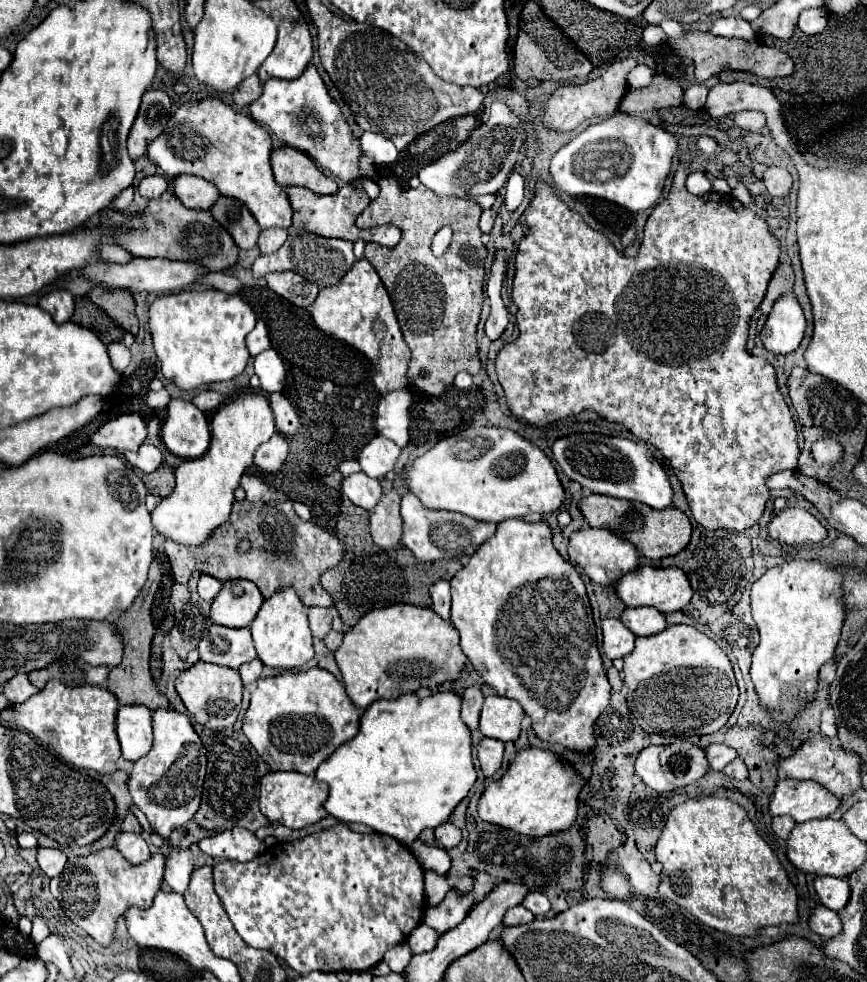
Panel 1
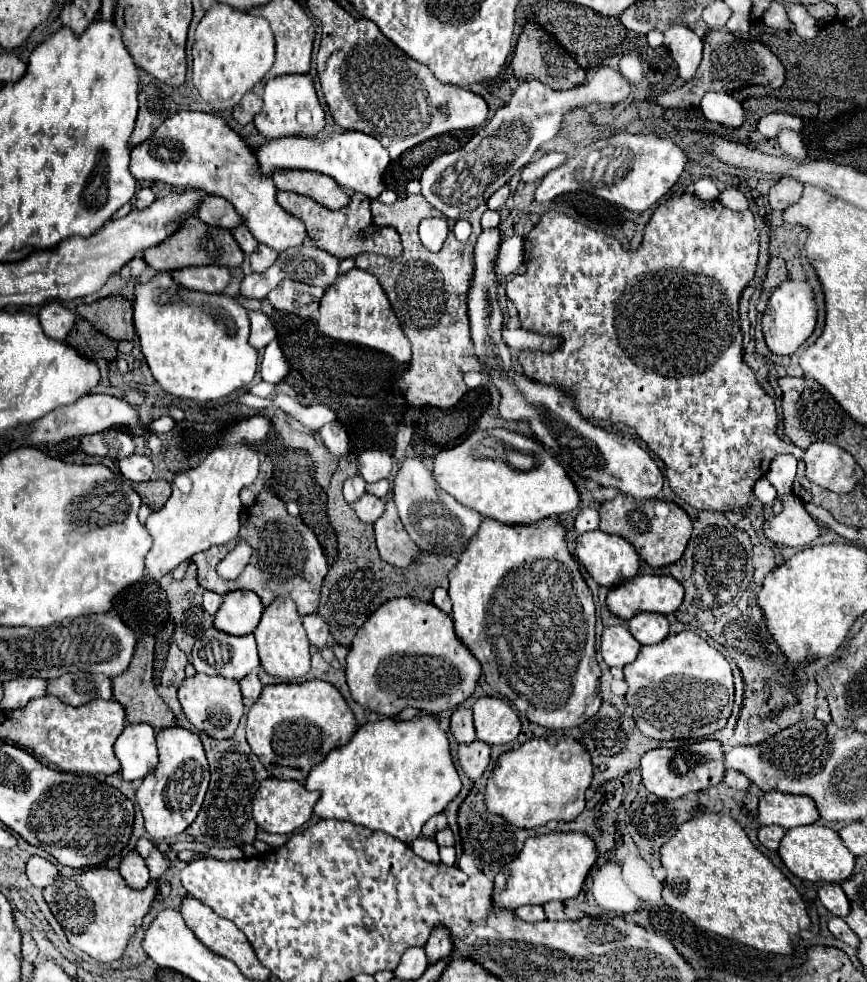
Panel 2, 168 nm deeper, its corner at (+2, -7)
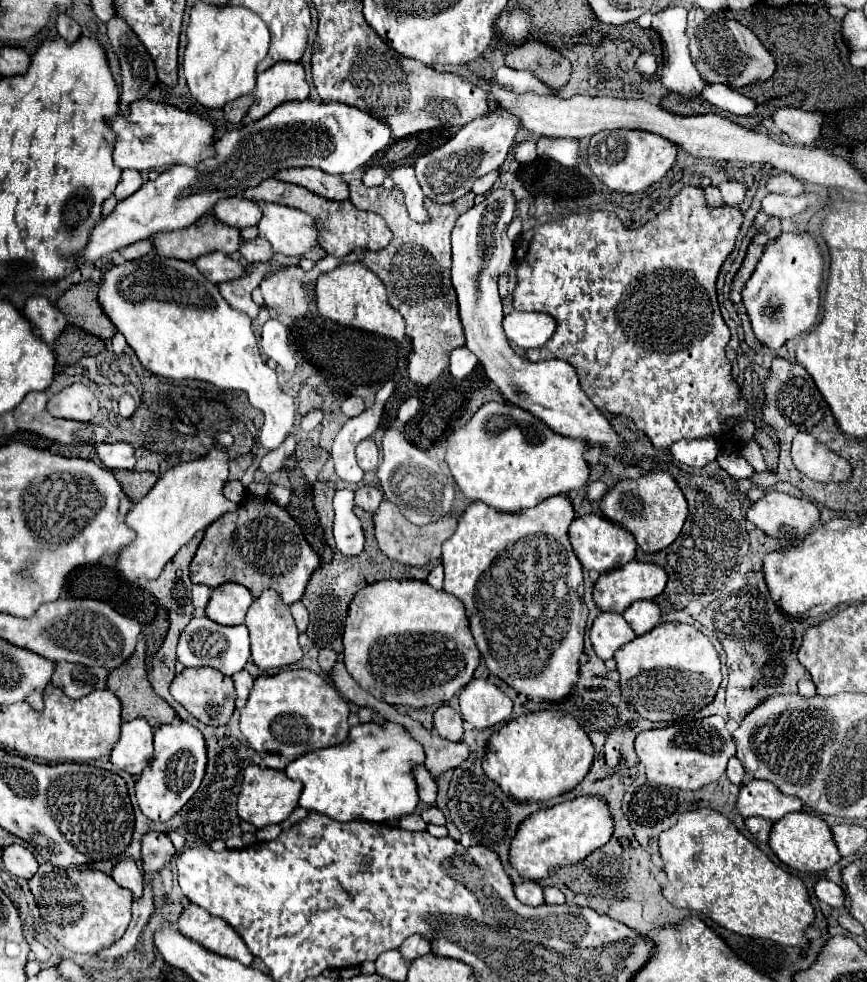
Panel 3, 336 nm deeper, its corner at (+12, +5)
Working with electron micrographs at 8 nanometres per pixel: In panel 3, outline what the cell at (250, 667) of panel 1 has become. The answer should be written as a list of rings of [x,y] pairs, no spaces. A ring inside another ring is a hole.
[[[240,670],[232,676],[234,684],[236,684],[236,694],[238,694],[238,700],[236,700],[236,706],[242,708],[250,690],[252,690],[252,684],[254,684],[254,678],[248,674],[248,670]]]

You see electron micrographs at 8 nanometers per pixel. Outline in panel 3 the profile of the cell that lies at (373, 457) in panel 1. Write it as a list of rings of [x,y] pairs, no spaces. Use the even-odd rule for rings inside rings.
[[[362,440],[356,446],[356,458],[358,458],[358,466],[362,470],[376,470],[378,468],[378,460],[380,460],[380,450],[376,446],[374,440]]]

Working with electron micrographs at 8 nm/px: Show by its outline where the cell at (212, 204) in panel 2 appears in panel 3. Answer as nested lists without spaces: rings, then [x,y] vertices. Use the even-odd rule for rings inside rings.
[[[222,198],[214,204],[212,212],[220,222],[234,228],[256,226],[256,222],[260,220],[260,210],[256,202],[246,198]]]

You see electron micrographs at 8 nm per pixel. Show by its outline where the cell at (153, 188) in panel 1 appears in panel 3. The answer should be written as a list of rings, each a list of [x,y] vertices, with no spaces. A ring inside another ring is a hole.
[[[124,170],[122,178],[120,178],[118,186],[116,186],[114,196],[118,200],[124,200],[124,198],[132,196],[142,186],[142,182],[144,182],[144,178],[142,178],[142,174],[138,170]]]

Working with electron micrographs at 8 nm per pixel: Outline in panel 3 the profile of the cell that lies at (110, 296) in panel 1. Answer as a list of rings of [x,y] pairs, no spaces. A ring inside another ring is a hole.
[[[94,280],[80,282],[66,290],[56,302],[56,306],[68,316],[70,324],[102,340],[108,340],[116,334],[116,326],[110,322],[110,318],[104,314],[98,302],[98,288],[100,284]]]

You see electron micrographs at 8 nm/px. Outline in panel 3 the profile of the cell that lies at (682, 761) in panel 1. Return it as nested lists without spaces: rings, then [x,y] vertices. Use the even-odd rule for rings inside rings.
[[[708,716],[696,722],[668,726],[662,730],[646,730],[636,736],[636,754],[644,766],[648,782],[682,790],[700,790],[702,786],[718,780],[734,752],[736,746],[722,716]]]

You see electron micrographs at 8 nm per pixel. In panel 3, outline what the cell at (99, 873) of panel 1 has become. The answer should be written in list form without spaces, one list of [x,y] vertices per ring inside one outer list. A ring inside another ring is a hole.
[[[42,862],[38,874],[28,884],[48,932],[74,952],[100,952],[122,938],[130,924],[132,892],[118,886],[112,876],[100,870],[88,866],[56,868],[50,862]]]

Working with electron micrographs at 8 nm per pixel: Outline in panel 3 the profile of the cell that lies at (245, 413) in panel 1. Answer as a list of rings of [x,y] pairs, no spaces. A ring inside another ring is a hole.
[[[214,446],[206,452],[206,456],[192,462],[180,462],[178,466],[166,470],[156,486],[132,506],[126,516],[126,524],[136,532],[136,540],[118,554],[116,564],[126,580],[134,582],[138,578],[160,576],[166,562],[170,562],[196,532],[214,524],[226,512],[236,510],[234,502],[224,496],[224,484],[228,482],[228,462],[228,452]]]

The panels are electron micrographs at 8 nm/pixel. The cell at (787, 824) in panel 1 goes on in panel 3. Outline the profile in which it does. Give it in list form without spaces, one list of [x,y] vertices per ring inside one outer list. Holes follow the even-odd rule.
[[[752,816],[752,818],[746,820],[746,828],[758,842],[768,842],[772,822],[766,820],[766,818],[760,818],[760,816]]]

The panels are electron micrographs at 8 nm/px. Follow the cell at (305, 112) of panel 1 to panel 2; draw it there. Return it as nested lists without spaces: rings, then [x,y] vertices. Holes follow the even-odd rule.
[[[292,74],[292,76],[278,76],[266,82],[264,86],[264,106],[260,114],[254,118],[254,124],[262,136],[268,140],[280,138],[280,136],[292,136],[292,134],[302,134],[302,136],[316,136],[322,132],[326,120],[324,120],[324,110],[318,102],[316,90],[314,90],[314,80],[308,74]]]

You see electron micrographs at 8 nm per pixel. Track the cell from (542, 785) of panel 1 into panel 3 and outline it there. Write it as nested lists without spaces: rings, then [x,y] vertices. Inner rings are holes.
[[[540,710],[540,712],[532,712],[530,716],[520,716],[516,720],[510,720],[500,732],[496,732],[490,738],[482,762],[482,770],[488,780],[498,784],[500,790],[512,796],[516,802],[546,802],[564,792],[570,792],[578,782],[582,782],[582,778],[590,770],[592,760],[594,760],[594,748],[590,744],[590,738],[584,734],[584,730],[568,712]]]

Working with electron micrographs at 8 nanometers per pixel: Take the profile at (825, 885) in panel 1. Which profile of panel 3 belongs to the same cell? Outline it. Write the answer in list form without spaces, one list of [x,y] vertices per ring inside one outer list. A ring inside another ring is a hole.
[[[830,880],[816,882],[814,894],[818,896],[818,900],[822,900],[822,902],[826,902],[830,906],[836,906],[836,908],[844,906],[844,892],[842,892],[842,888],[838,884],[830,882]]]

